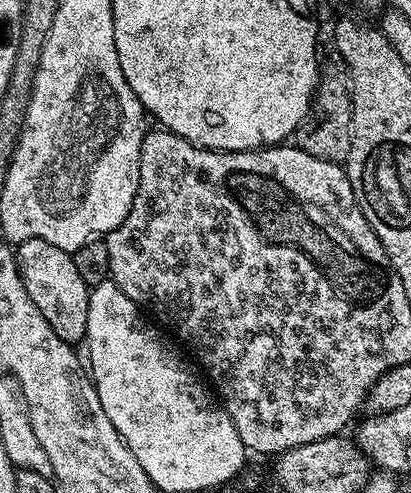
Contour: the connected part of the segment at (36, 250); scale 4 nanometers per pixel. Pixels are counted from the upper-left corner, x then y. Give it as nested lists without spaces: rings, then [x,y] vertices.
[[[28,238],[17,245],[16,255],[24,290],[28,290],[28,298],[36,302],[36,310],[40,310],[49,326],[52,326],[64,342],[74,346],[85,341],[90,288],[74,261],[77,259],[71,253],[60,250],[60,246],[44,242],[44,238]]]

